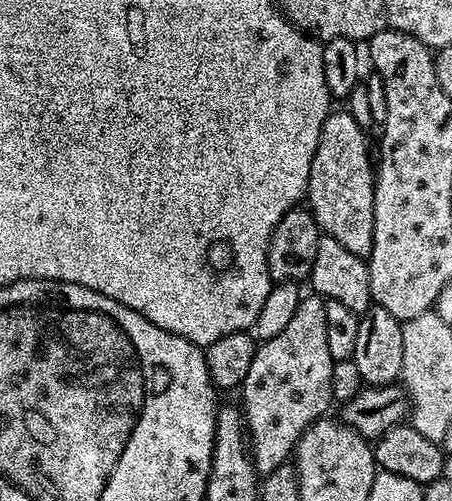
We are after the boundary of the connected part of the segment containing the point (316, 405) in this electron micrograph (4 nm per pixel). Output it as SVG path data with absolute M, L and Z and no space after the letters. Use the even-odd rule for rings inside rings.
M317 295L309 296L299 300L296 315L292 315L288 327L284 327L280 335L261 342L255 348L252 367L248 367L248 375L240 386L240 408L248 434L248 452L255 470L262 475L287 464L302 432L314 421L325 418L334 401L332 367L335 361L328 351L328 329L324 323L326 301Z

